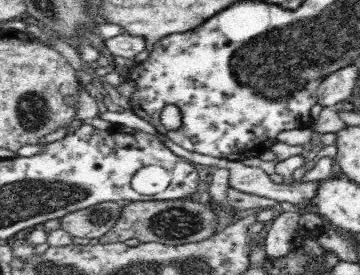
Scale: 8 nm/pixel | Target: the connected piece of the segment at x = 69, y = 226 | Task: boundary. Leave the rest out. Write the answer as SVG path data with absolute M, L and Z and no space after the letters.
M107 201L89 208L79 209L60 218L61 228L73 237L98 239L112 229L124 203Z

